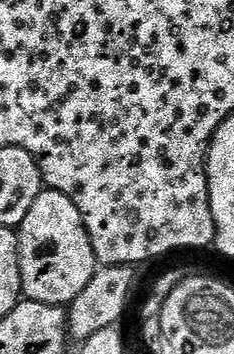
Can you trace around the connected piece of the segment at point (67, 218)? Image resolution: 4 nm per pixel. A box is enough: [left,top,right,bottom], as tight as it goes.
[16,188,99,307]

